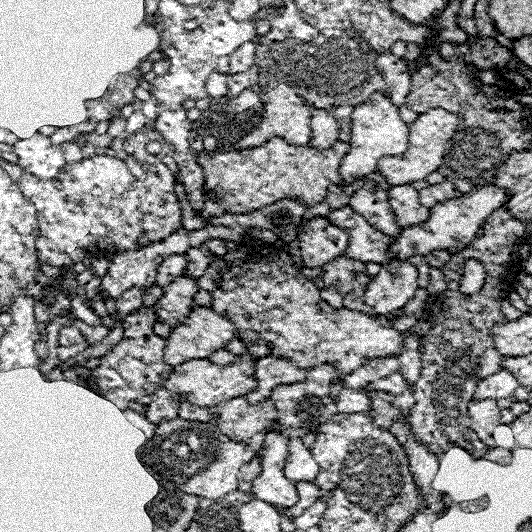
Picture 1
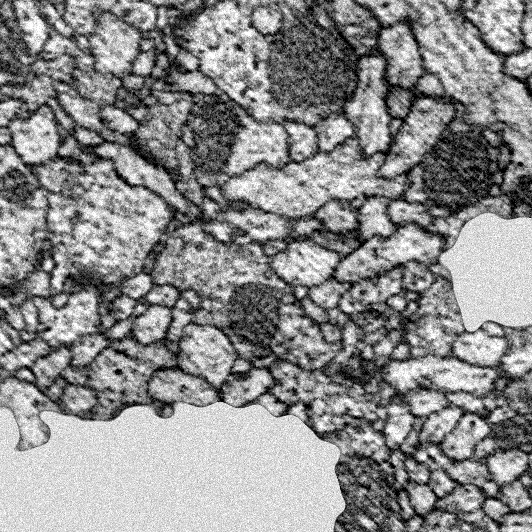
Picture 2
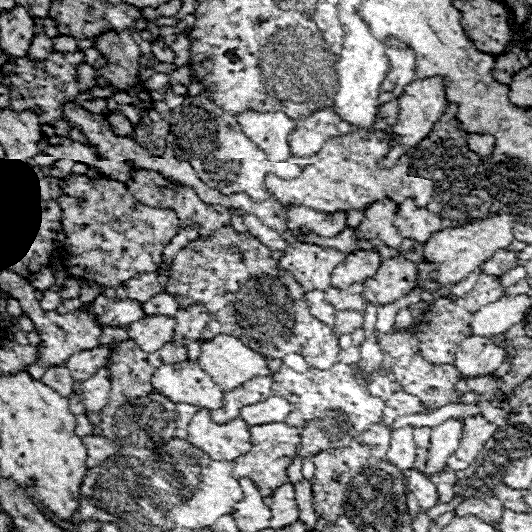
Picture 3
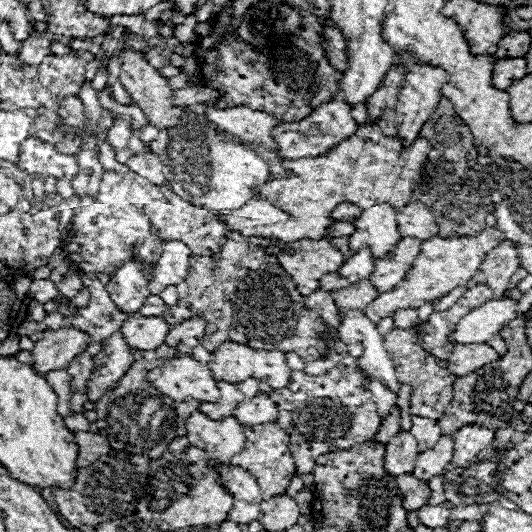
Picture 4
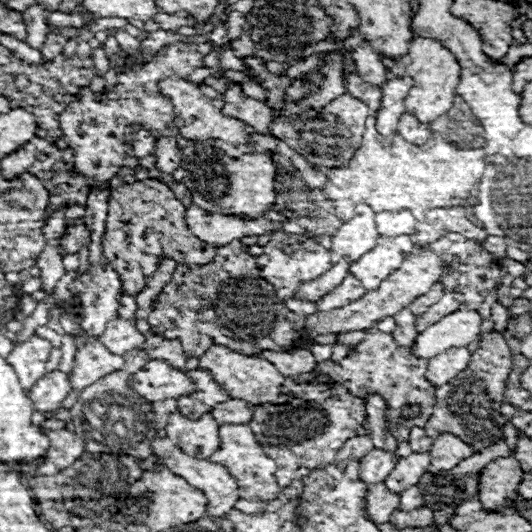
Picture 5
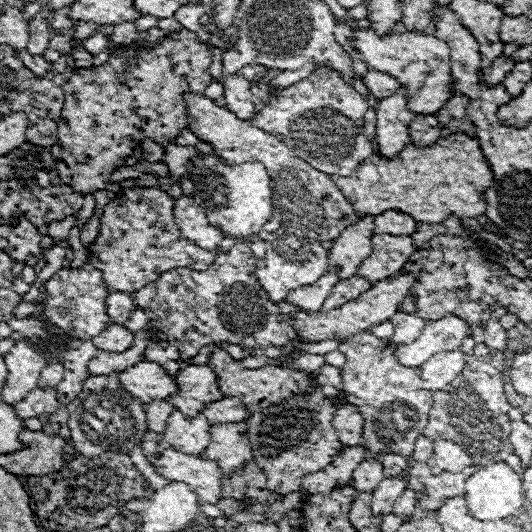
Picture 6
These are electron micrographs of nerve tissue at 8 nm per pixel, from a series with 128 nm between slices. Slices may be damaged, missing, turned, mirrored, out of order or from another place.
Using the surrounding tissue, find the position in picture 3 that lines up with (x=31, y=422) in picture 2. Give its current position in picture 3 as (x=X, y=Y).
(x=44, y=423)

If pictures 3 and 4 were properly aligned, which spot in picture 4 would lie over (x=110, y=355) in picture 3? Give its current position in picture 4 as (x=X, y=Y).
(x=113, y=353)

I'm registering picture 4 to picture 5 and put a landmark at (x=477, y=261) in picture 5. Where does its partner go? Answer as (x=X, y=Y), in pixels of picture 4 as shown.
(x=493, y=260)

